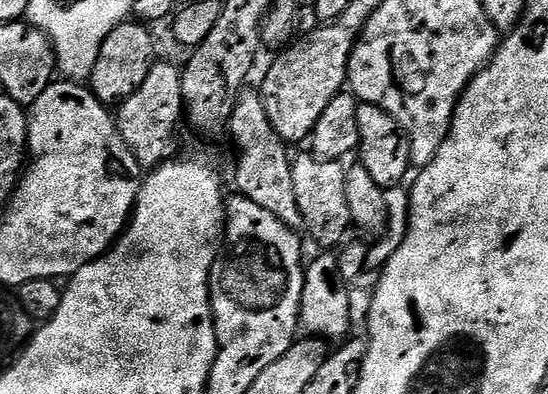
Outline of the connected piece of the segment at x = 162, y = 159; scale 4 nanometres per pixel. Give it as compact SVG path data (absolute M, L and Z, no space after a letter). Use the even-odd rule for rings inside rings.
M157 62L149 70L149 78L129 94L123 103L118 105L115 125L119 127L125 146L137 158L140 169L150 170L172 159L171 146L175 130L184 119L183 106L183 73L180 65Z

